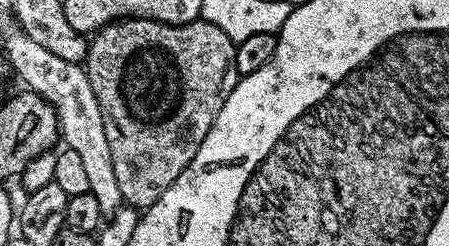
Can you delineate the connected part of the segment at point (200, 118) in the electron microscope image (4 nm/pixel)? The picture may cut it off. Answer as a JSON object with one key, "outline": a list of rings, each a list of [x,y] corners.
{"outline":[[[140,16],[115,20],[112,24],[107,24],[99,32],[91,37],[88,45],[88,58],[86,61],[86,71],[90,78],[90,86],[94,86],[94,98],[98,98],[98,106],[102,110],[102,126],[106,126],[106,139],[110,141],[110,158],[114,162],[114,175],[118,177],[118,190],[122,190],[124,204],[137,210],[143,210],[154,206],[170,186],[190,166],[194,154],[198,154],[198,146],[210,134],[210,126],[214,126],[214,118],[218,118],[218,110],[230,98],[234,90],[236,81],[240,79],[240,71],[236,69],[236,44],[229,36],[222,34],[218,26],[206,22],[203,18],[192,20],[188,24],[163,24],[157,20],[143,20]]]}

